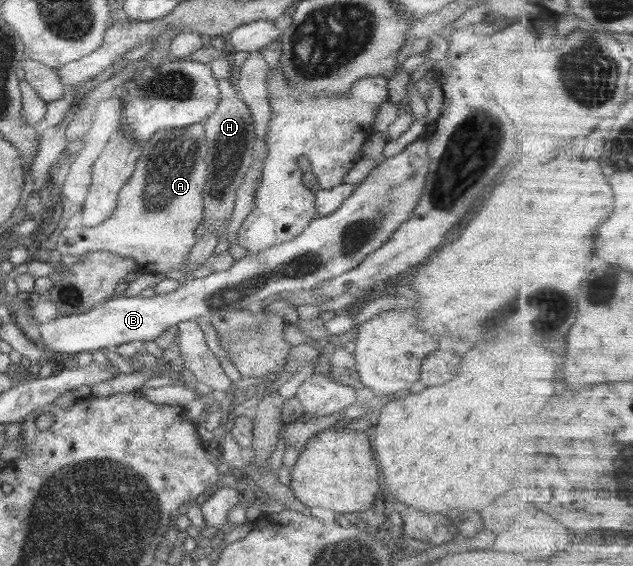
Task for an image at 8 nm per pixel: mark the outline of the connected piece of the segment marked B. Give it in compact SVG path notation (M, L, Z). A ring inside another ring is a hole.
M422 136L407 145L401 153L386 158L359 185L355 186L348 199L345 199L334 213L315 217L308 222L304 231L292 240L272 245L262 252L248 252L244 258L235 261L228 270L214 271L196 280L184 280L178 289L170 293L155 293L148 298L141 295L127 297L118 294L86 313L60 316L48 322L37 322L35 329L39 344L46 343L46 347L53 348L54 352L65 356L82 353L82 351L93 353L106 347L130 342L146 342L152 345L158 336L168 330L168 327L178 325L180 322L195 320L202 316L208 317L214 312L236 312L238 309L262 306L271 300L275 293L290 296L296 290L320 287L324 281L354 269L369 253L386 243L402 222L410 221L414 208L422 196L429 173L428 144L430 143Z

